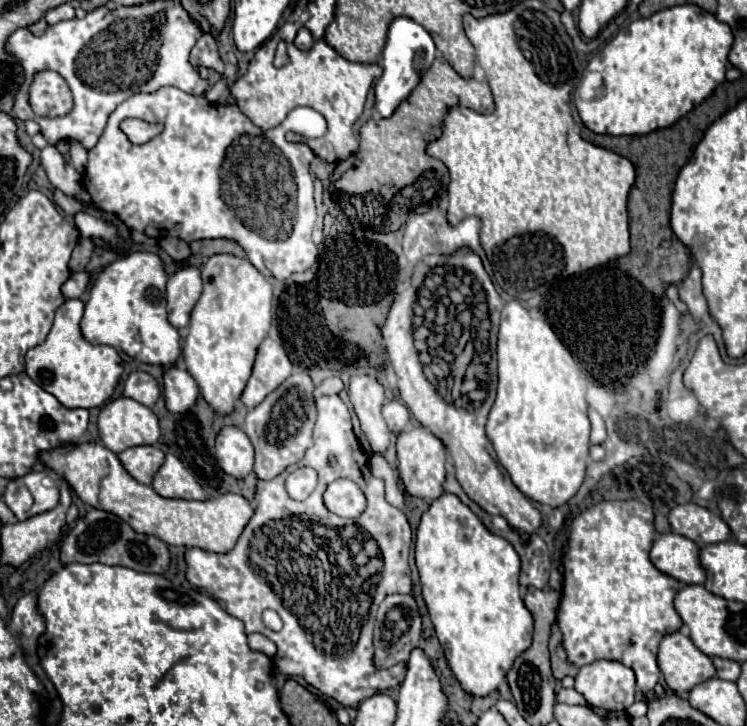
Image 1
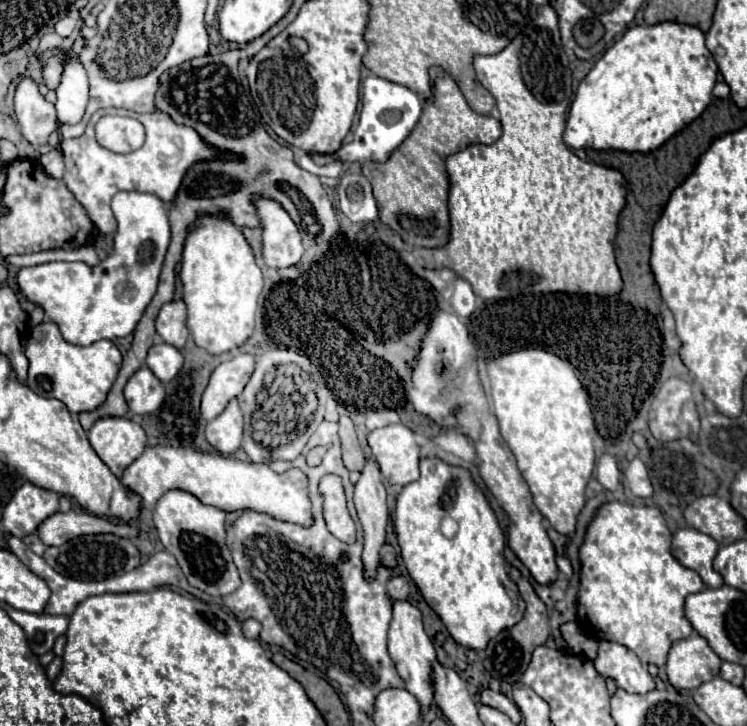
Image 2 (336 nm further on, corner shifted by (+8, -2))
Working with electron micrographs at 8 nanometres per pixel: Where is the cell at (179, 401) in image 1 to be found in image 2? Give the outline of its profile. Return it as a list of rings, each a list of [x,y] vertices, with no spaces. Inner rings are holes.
[[[155,344],[149,348],[149,354],[147,354],[147,366],[149,370],[163,382],[171,382],[179,370],[183,368],[183,354],[175,348],[175,346],[169,346],[169,344]]]

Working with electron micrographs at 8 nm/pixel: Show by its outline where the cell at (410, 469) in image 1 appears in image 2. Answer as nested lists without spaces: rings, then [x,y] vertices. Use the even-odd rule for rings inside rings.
[[[405,424],[377,428],[367,436],[369,448],[379,462],[381,474],[391,484],[411,484],[419,478],[421,450],[415,442],[415,432]]]

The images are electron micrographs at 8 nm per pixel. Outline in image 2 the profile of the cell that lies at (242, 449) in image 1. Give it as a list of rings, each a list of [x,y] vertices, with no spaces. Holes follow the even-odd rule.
[[[231,400],[223,414],[207,424],[205,438],[211,448],[223,456],[231,456],[239,450],[243,438],[243,418],[237,400]]]

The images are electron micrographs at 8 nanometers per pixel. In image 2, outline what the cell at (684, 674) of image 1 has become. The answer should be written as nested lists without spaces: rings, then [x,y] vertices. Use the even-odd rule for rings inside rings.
[[[693,634],[677,640],[667,654],[667,678],[677,690],[695,690],[719,674],[721,658],[709,648],[705,638]]]

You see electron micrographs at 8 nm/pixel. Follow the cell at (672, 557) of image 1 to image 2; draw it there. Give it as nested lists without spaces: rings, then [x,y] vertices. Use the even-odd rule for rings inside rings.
[[[693,528],[677,530],[671,540],[671,554],[675,556],[675,560],[681,562],[685,568],[695,570],[701,576],[703,584],[709,588],[723,586],[723,578],[713,570],[717,548],[719,544],[713,538]]]

